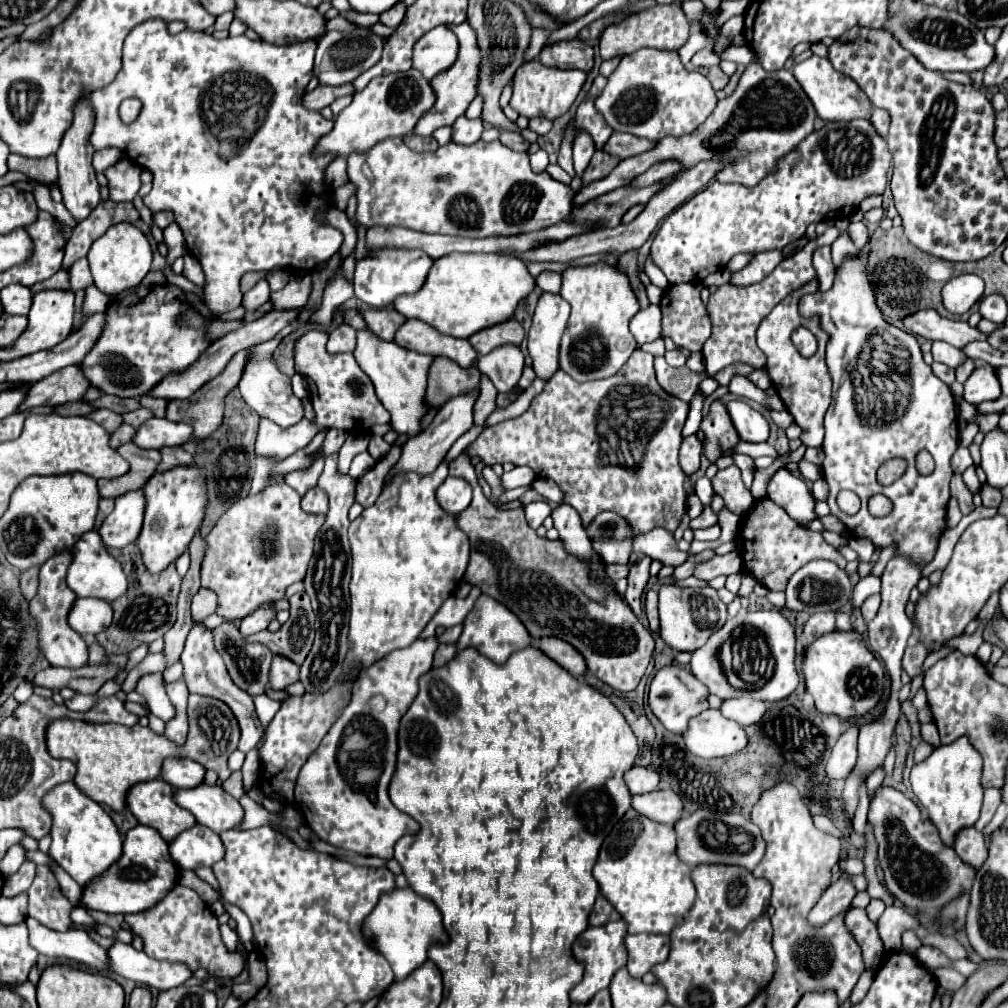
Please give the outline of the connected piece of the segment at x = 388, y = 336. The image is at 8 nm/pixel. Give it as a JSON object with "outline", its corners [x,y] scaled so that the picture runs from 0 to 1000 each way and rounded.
{"outline":[[[385,305],[385,307],[365,307],[365,309],[359,311],[359,314],[365,320],[365,324],[369,328],[373,328],[373,332],[381,338],[389,338],[395,324],[403,318],[403,314],[397,313],[389,305]]]}

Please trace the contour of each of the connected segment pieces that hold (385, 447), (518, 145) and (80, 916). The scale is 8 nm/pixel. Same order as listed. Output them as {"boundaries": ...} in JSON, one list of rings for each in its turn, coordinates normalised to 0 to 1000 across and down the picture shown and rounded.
{"boundaries":[[[[369,432],[366,441],[365,449],[369,451],[369,455],[379,455],[383,449],[387,447],[387,441],[378,433]]],[[[498,130],[498,132],[496,132],[496,140],[498,140],[504,148],[508,148],[508,150],[522,150],[524,144],[526,144],[516,132],[506,132],[506,130]]],[[[73,900],[73,902],[71,902],[71,912],[73,912],[73,916],[83,918],[83,920],[95,920],[95,918],[97,918],[97,916],[91,912],[91,908],[87,906],[87,902],[83,902],[83,900]]]]}

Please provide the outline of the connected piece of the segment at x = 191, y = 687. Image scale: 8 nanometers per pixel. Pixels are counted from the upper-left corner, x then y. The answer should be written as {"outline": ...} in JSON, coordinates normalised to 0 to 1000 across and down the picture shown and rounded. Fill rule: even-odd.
{"outline":[[[192,618],[192,622],[187,628],[187,634],[185,634],[185,640],[183,640],[183,646],[181,646],[179,656],[183,660],[183,676],[187,680],[187,686],[188,688],[196,688],[196,689],[214,691],[214,693],[222,695],[232,705],[232,709],[234,709],[234,713],[238,717],[238,723],[240,723],[240,731],[238,731],[236,743],[240,747],[250,745],[256,739],[256,735],[260,733],[262,721],[260,721],[260,717],[258,717],[258,713],[254,709],[250,691],[244,686],[240,686],[238,682],[234,682],[232,676],[228,674],[226,664],[224,664],[224,660],[220,656],[220,650],[212,642],[210,624],[206,624],[202,618]]]}

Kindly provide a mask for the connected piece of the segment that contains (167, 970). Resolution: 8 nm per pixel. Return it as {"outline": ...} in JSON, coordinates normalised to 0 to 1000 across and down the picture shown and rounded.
{"outline":[[[115,930],[111,939],[105,941],[105,945],[107,945],[107,965],[119,967],[137,977],[171,981],[190,969],[190,963],[185,957],[149,951],[145,945],[135,943],[131,938],[125,938]]]}

